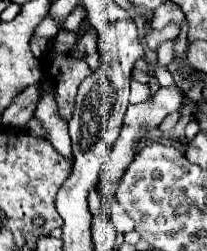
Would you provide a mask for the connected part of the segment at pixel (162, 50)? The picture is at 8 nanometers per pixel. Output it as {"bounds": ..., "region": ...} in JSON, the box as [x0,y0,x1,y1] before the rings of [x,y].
{"bounds":[157,42,175,66],"region":[[[165,42],[165,44],[161,44],[161,46],[159,46],[159,50],[157,50],[159,64],[167,66],[167,64],[171,64],[171,62],[173,62],[173,44],[175,44],[175,42]]]}

